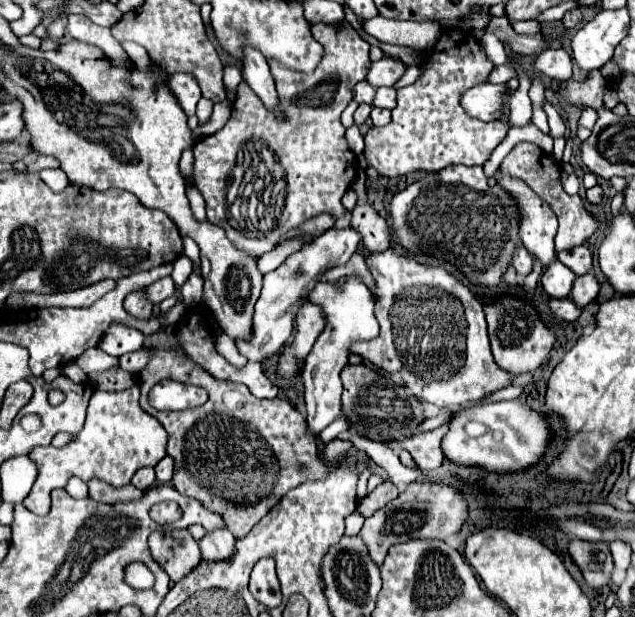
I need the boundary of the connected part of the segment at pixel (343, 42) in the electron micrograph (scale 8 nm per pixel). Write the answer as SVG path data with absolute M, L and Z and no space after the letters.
M342 20L338 28L322 22L312 24L312 36L318 38L324 48L324 56L316 66L316 72L304 74L288 70L276 60L268 60L276 82L278 104L284 114L282 120L262 104L262 100L252 92L252 88L248 88L248 84L240 82L238 98L232 104L232 116L226 126L216 134L202 138L194 146L194 184L206 200L208 220L212 224L220 224L236 248L244 248L254 256L270 252L276 246L276 240L280 240L284 232L302 224L302 220L310 220L322 212L332 212L336 218L340 218L344 214L340 198L356 176L354 164L358 164L358 158L348 148L340 114L354 98L354 86L368 74L368 66L372 64L368 58L370 44L364 42L346 20Z

